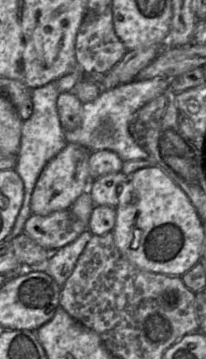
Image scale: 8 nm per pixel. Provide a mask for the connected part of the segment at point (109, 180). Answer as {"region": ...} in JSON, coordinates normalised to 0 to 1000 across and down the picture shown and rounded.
{"region":[[[592,476],[500,487],[442,507],[427,532],[466,574],[568,577],[578,540],[631,507],[631,487]]]}

